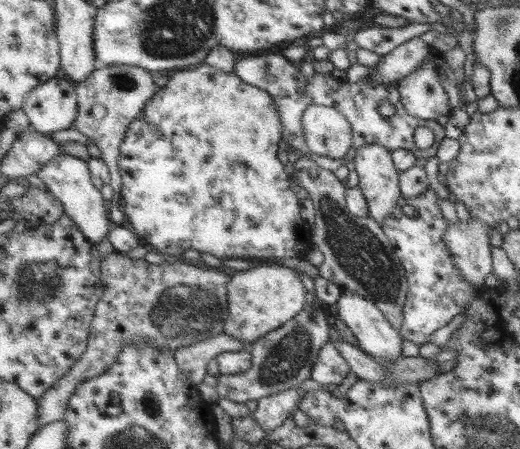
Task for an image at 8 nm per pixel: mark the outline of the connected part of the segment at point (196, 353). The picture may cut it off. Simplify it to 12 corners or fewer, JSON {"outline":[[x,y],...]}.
{"outline":[[222,333],[175,352],[178,367],[199,385],[211,359],[242,351]]}

